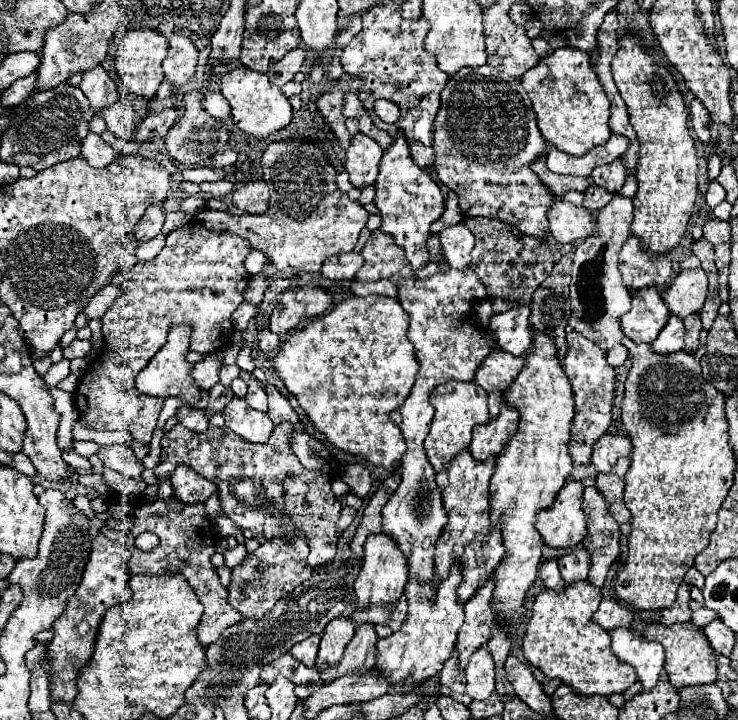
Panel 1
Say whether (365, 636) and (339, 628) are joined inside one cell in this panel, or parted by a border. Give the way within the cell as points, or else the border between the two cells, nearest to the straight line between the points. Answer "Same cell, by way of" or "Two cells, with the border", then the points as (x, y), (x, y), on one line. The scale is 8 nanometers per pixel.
Two cells, with the border (337, 671), (338, 664), (340, 663), (342, 656), (344, 655), (346, 646), (350, 643), (350, 640), (352, 640), (357, 626)

